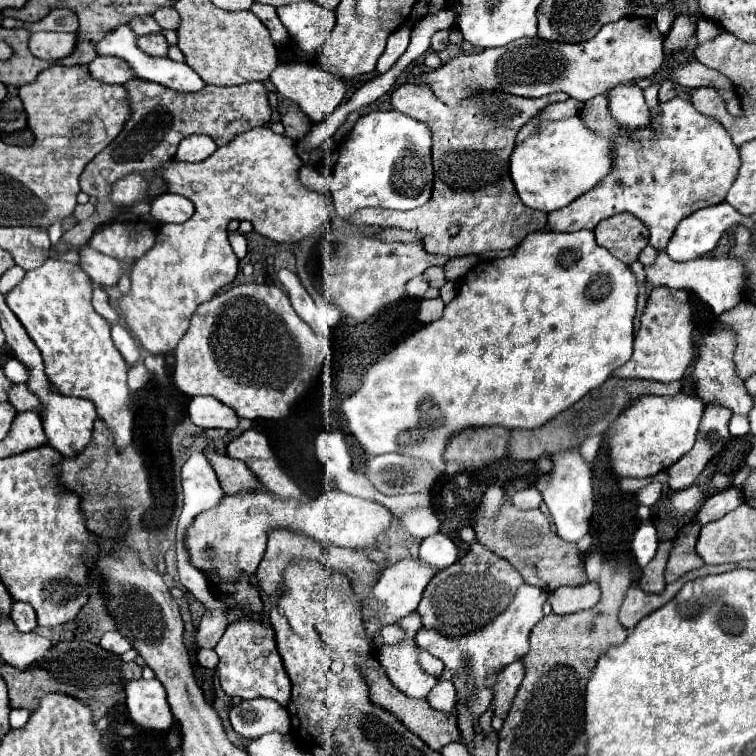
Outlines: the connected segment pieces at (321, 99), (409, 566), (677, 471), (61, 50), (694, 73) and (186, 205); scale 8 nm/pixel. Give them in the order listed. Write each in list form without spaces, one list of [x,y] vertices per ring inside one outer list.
[[[310,62],[278,64],[270,74],[270,81],[282,97],[297,104],[312,122],[326,120],[328,114],[340,106],[340,102],[344,100],[344,94],[346,94],[344,82],[340,78],[334,78],[330,72],[320,70],[320,66],[312,66]]]
[[[400,560],[386,566],[386,570],[370,590],[374,598],[386,604],[386,614],[382,620],[386,624],[394,624],[414,612],[426,584],[436,572],[436,566],[422,560]]]
[[[706,404],[694,448],[668,468],[670,476],[668,486],[672,490],[682,490],[692,486],[698,474],[704,470],[704,466],[712,460],[712,456],[724,448],[724,444],[730,438],[728,432],[730,416],[732,412],[724,406]]]
[[[34,32],[28,40],[28,48],[36,58],[60,60],[72,52],[76,44],[76,34],[62,32]]]
[[[692,60],[688,64],[680,64],[674,70],[674,80],[688,88],[700,88],[700,86],[712,86],[712,88],[732,88],[732,82],[720,74],[718,70],[706,68],[698,60]]]
[[[162,194],[152,200],[150,214],[166,224],[166,222],[186,222],[194,214],[194,204],[188,198],[176,194]]]

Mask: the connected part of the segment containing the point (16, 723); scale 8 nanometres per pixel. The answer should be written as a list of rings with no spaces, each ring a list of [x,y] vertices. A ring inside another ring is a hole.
[[[12,708],[9,714],[9,723],[11,728],[20,728],[28,720],[30,712],[24,708]]]

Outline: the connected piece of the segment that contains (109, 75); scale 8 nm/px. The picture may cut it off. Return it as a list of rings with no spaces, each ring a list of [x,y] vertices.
[[[98,56],[88,64],[88,72],[94,80],[100,80],[104,84],[124,84],[132,80],[134,76],[128,72],[128,66],[122,64],[122,60],[116,60],[114,56]]]

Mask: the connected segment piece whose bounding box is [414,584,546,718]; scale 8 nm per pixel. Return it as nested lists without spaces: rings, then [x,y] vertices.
[[[522,584],[520,590],[516,592],[514,600],[506,608],[506,612],[502,612],[498,618],[494,618],[482,630],[468,634],[464,638],[446,638],[436,630],[424,630],[424,628],[420,628],[416,632],[416,636],[414,636],[416,646],[430,652],[436,658],[440,658],[444,662],[444,666],[456,674],[456,680],[454,680],[456,692],[458,692],[460,700],[464,700],[466,706],[472,710],[474,718],[478,718],[492,700],[492,692],[486,686],[488,672],[502,670],[504,666],[508,666],[514,660],[520,660],[528,652],[528,648],[530,648],[528,636],[530,636],[532,628],[544,616],[542,606],[546,602],[546,590],[542,590],[542,592],[540,590],[542,588]]]

